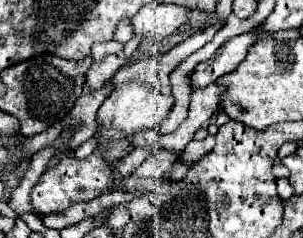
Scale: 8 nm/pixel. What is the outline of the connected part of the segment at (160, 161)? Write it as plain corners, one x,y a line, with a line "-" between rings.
161,151
159,155
151,155
143,161
143,165
135,171
139,177
153,177
153,179
159,179
163,177
171,167
173,163
179,161
179,157
173,157
173,153
165,153

